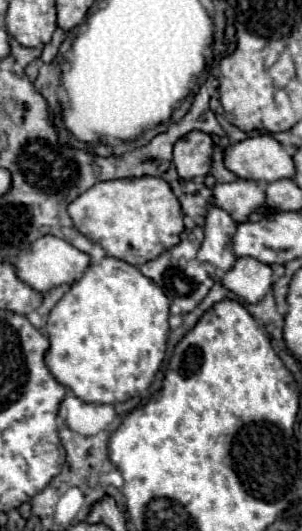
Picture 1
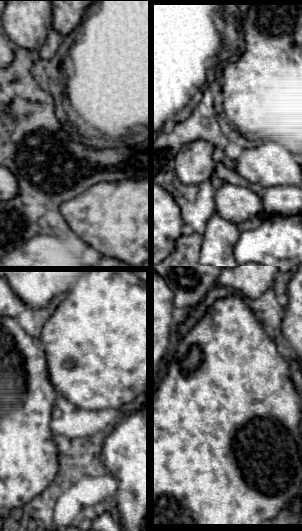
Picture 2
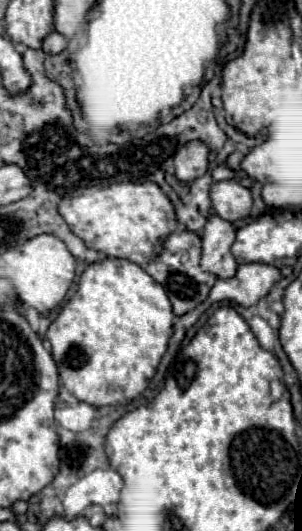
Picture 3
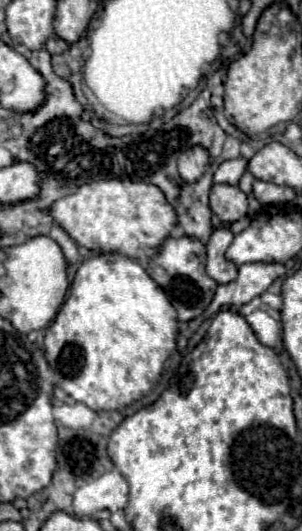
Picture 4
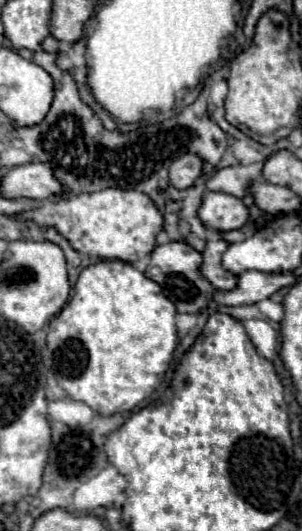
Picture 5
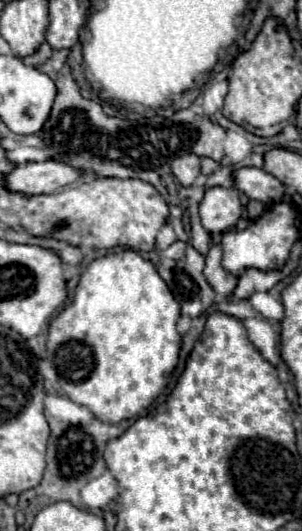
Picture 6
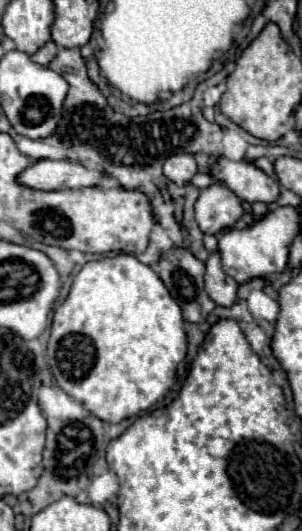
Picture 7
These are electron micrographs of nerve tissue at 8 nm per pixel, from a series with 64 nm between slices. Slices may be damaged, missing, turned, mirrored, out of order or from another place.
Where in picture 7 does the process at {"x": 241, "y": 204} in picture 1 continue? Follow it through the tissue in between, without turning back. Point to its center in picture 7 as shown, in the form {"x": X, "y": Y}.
{"x": 216, "y": 208}

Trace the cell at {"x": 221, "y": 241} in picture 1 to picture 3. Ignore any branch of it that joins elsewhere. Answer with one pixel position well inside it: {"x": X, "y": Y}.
{"x": 219, "y": 235}

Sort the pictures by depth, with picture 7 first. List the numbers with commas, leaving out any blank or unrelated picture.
7, 6, 5, 4, 3, 2, 1

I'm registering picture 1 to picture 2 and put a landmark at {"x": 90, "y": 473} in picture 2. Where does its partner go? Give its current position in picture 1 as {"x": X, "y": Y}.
{"x": 96, "y": 467}

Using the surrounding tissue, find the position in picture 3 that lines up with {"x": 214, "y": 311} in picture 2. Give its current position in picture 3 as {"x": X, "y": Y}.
{"x": 212, "y": 318}

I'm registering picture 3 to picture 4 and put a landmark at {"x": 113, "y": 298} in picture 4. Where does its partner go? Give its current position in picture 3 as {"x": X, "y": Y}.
{"x": 120, "y": 301}

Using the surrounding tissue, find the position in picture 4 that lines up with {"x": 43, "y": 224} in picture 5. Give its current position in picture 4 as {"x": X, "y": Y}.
{"x": 36, "y": 224}

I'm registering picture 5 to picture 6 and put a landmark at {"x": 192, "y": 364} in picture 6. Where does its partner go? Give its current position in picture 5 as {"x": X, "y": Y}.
{"x": 195, "y": 363}

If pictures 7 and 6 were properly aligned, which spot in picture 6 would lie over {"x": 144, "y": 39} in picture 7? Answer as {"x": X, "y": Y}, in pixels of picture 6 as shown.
{"x": 138, "y": 42}

